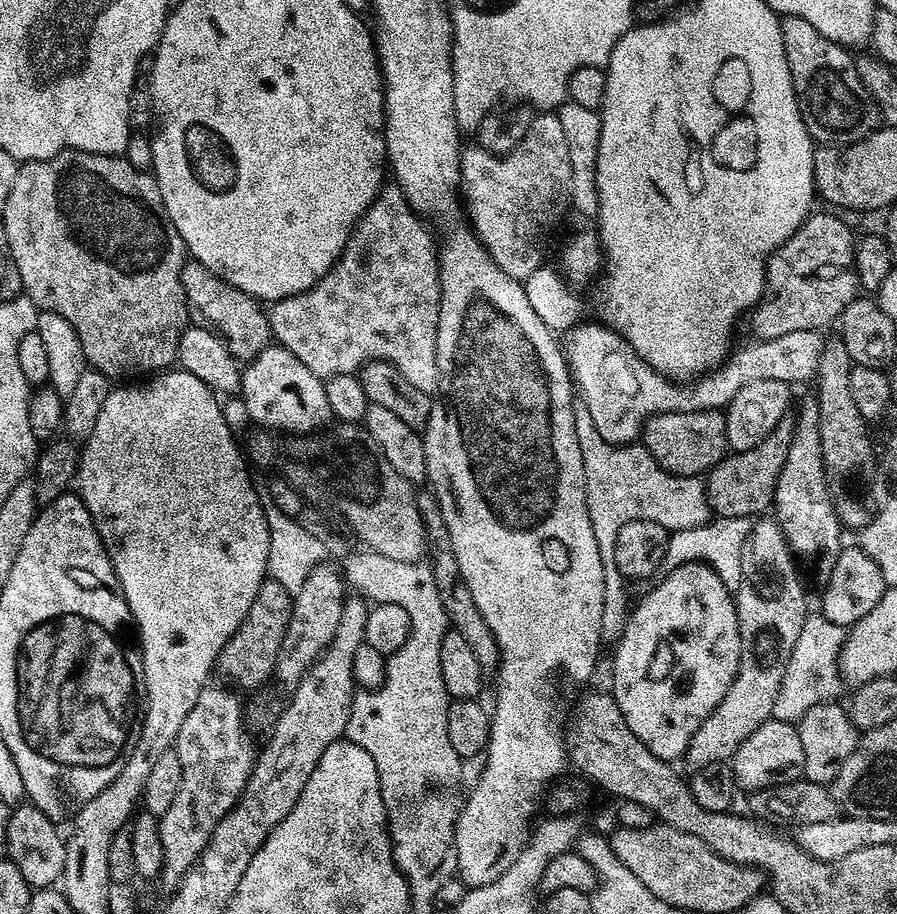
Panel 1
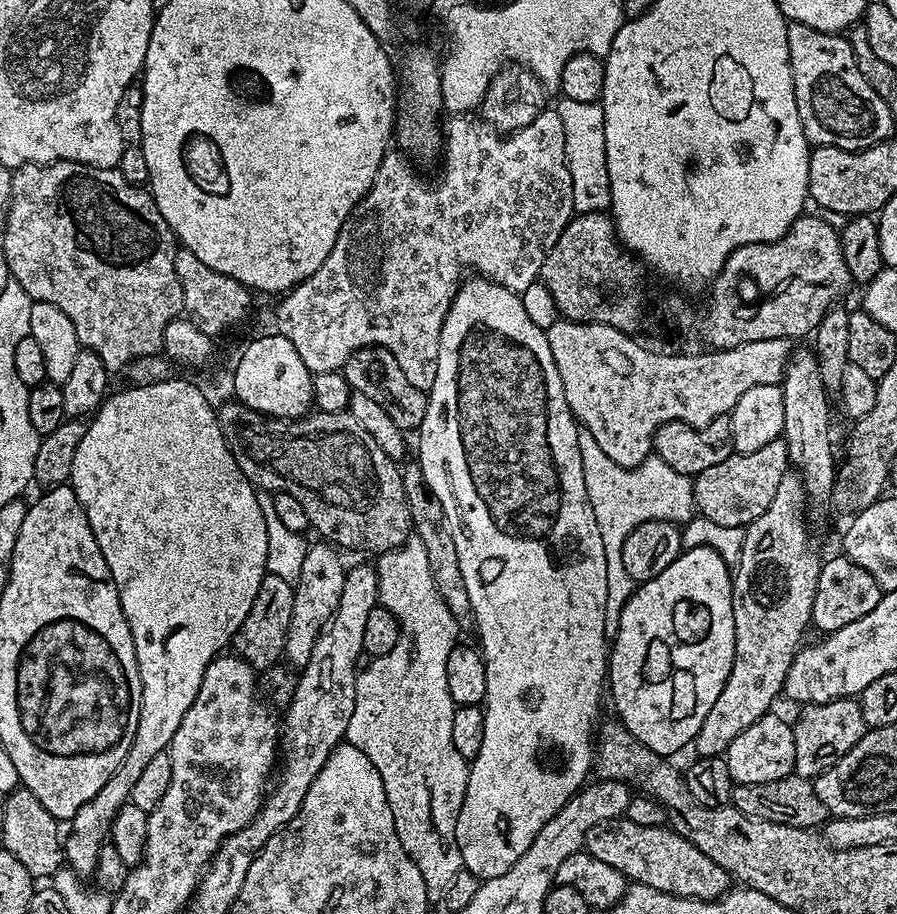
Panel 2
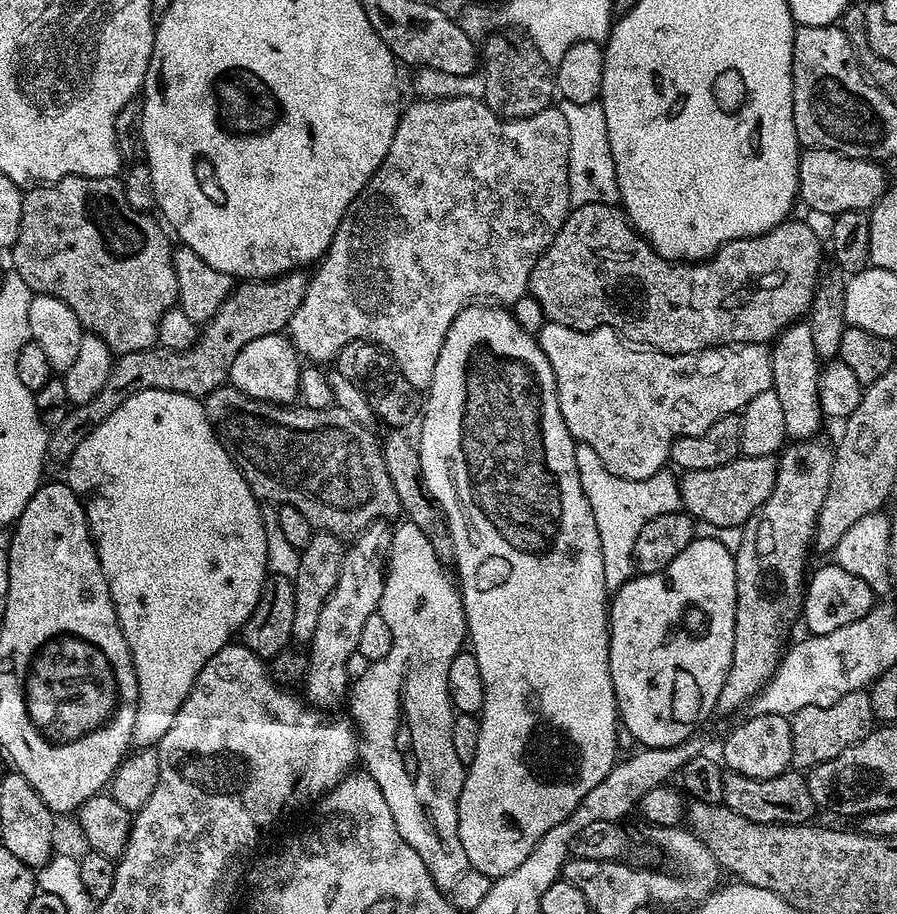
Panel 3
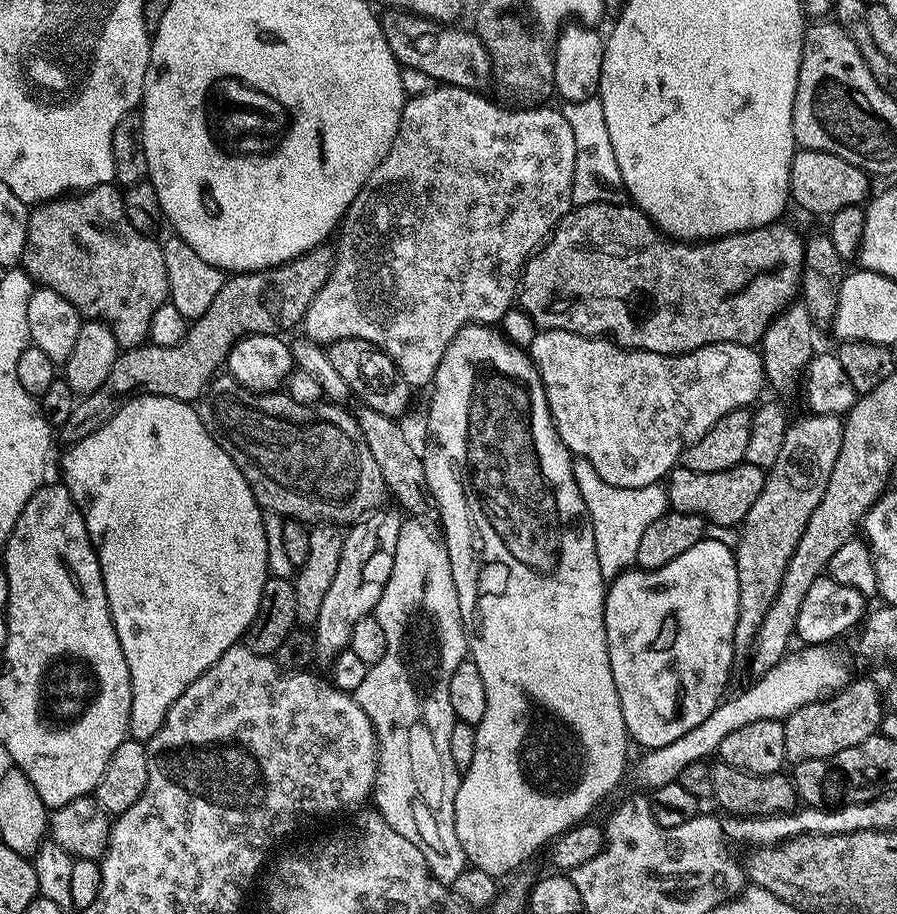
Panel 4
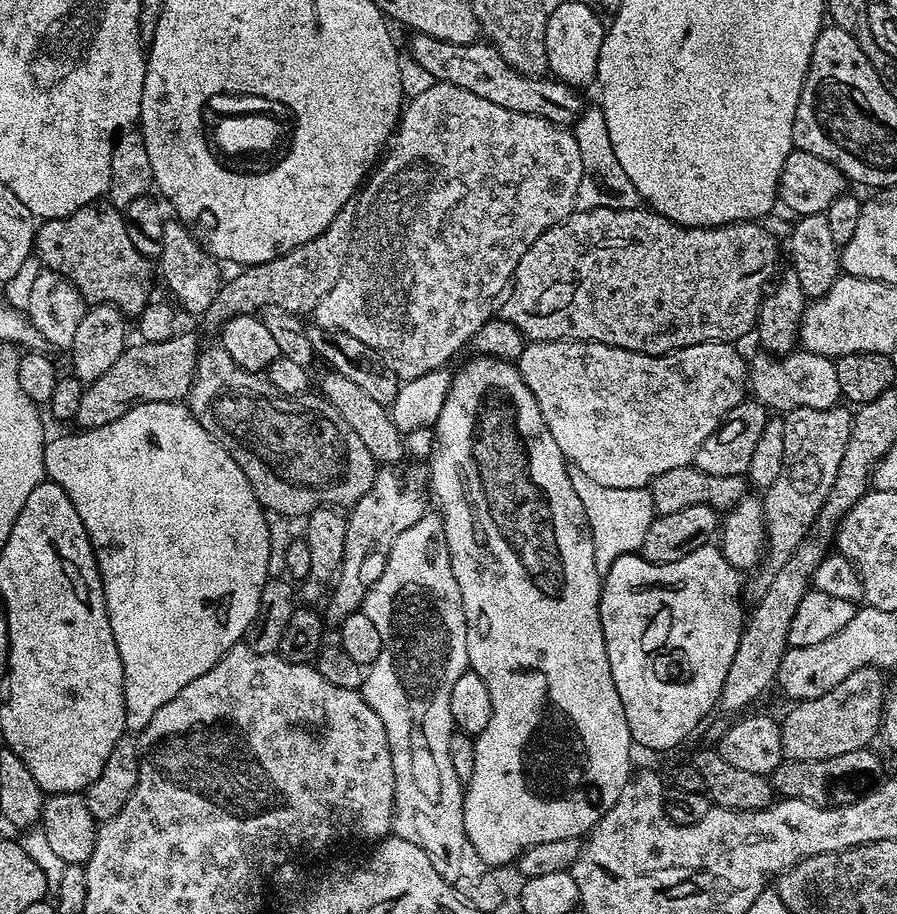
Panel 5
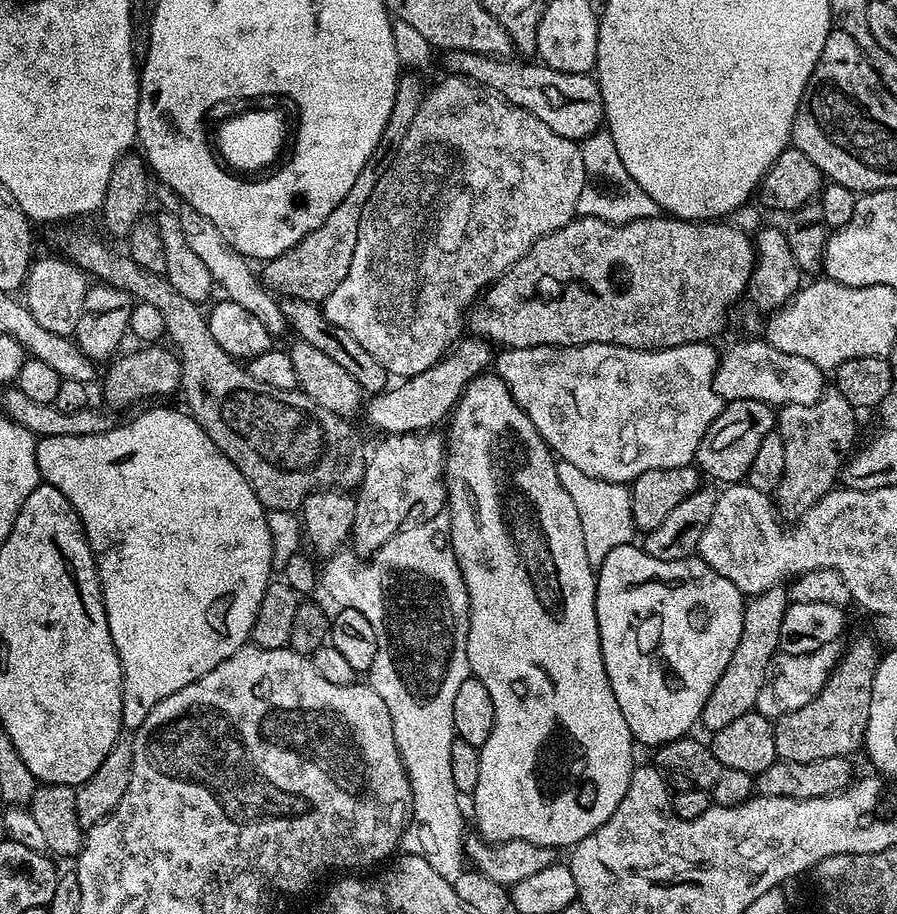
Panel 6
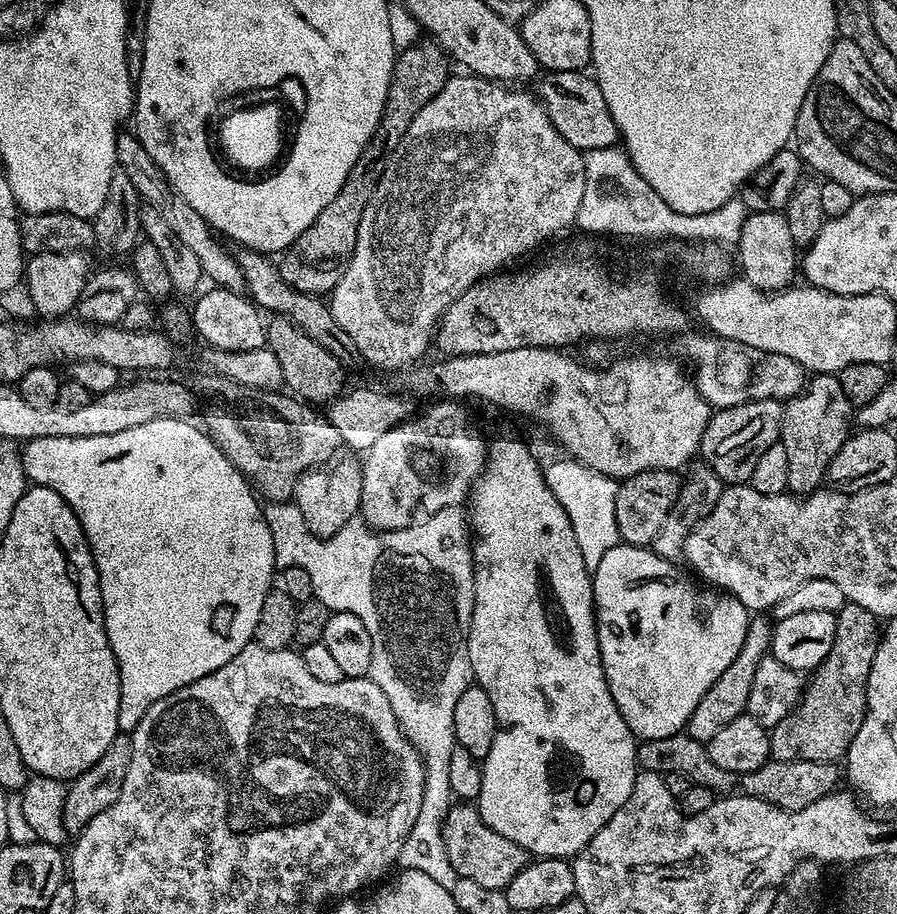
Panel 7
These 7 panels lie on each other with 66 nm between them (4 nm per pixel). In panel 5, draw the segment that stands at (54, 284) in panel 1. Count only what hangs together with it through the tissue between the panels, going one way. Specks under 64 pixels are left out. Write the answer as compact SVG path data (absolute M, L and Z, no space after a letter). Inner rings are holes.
M107 202L87 204L61 220L43 221L36 230L34 255L47 271L66 277L89 305L113 304L125 317L136 318L152 296L153 265L134 250L123 211Z

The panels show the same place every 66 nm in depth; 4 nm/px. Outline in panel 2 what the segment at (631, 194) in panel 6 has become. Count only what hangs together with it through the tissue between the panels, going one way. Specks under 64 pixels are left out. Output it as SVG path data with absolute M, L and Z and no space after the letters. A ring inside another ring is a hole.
M557 99L554 111L562 118L566 133L566 166L574 186L574 213L608 212L612 207L610 174L606 170L606 118L600 102L574 102Z

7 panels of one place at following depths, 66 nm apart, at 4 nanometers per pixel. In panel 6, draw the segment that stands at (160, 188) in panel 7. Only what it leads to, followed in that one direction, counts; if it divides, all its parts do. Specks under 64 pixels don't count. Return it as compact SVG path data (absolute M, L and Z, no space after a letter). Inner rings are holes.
M164 192L160 200L161 207L167 211L176 213L179 220L179 225L182 226L183 236L186 238L187 245L190 250L198 254L205 263L206 268L210 270L213 283L220 289L222 288L223 294L229 301L242 306L248 310L250 314L258 319L258 322L265 326L267 332L273 338L280 338L284 332L289 331L289 324L282 313L279 301L273 296L271 291L261 282L261 279L256 276L250 268L251 263L240 253L234 251L222 238L221 232L204 214L200 214L198 210L194 210L188 204L183 203L179 196L175 193Z

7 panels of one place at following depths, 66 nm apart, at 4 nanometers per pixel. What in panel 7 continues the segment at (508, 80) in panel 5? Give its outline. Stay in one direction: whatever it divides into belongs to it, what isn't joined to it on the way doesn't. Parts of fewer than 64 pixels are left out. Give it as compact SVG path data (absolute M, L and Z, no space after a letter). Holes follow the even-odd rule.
M548 72L539 77L534 89L541 104L548 109L550 122L554 122L554 130L570 142L580 153L590 150L611 148L620 140L620 131L610 115L610 106L606 106L606 98L602 98L600 85L591 75L579 72Z

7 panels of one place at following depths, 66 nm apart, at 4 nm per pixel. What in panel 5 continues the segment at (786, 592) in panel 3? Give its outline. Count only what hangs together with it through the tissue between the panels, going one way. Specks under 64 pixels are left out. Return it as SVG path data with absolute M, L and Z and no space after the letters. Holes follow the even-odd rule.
M844 406L827 408L826 410L810 410L809 408L793 408L783 417L786 434L786 450L782 450L782 471L773 484L763 489L764 535L766 537L766 555L762 560L769 577L778 574L778 570L798 550L803 540L809 539L818 514L826 502L826 494L830 494L830 486L834 486L834 478L838 478L838 466L842 466L842 454L846 454L846 442L850 442L853 413L847 412Z

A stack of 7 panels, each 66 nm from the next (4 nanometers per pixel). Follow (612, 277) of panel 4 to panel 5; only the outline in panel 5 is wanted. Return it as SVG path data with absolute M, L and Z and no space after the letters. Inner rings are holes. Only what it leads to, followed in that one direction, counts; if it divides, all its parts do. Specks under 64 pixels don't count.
M637 206L635 208L623 208L622 210L614 210L613 208L595 208L594 210L573 210L565 220L558 222L554 226L550 226L550 230L546 230L535 242L534 246L530 246L530 250L526 250L526 254L522 254L522 258L516 267L516 273L512 275L510 291L503 297L502 303L499 305L498 312L503 319L510 321L513 326L522 333L529 341L538 340L592 340L595 344L609 344L615 348L625 348L631 352L641 352L642 354L650 354L651 356L667 356L669 352L675 352L678 348L686 346L694 346L695 344L705 344L706 342L718 342L719 344L732 344L743 338L747 332L751 333L756 326L756 315L760 313L760 304L764 300L766 286L771 285L777 279L778 269L782 264L782 244L775 240L760 222L741 222L739 224L719 224L716 228L687 228L681 224L670 222L670 218L666 218L662 214L653 212L647 206Z

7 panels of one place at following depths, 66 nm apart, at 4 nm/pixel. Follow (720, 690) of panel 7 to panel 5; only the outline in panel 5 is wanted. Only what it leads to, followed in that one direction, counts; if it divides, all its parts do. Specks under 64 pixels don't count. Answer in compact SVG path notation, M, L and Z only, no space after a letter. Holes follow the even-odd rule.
M815 538L803 540L798 550L794 550L794 554L790 554L790 558L780 567L778 574L767 581L768 589L747 613L738 650L734 650L734 662L730 662L730 670L726 670L726 682L722 682L719 702L721 709L736 712L732 714L743 713L768 687L773 687L778 666L789 649L788 635L790 622L794 622L794 610L798 610L798 602L802 602L802 598L809 592L814 570L818 570L825 555L826 549Z

